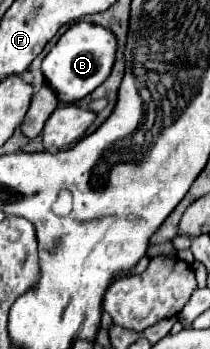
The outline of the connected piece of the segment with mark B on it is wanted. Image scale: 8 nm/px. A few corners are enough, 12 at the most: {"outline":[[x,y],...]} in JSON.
{"outline":[[77,22],[41,64],[61,102],[109,76],[113,32]]}

